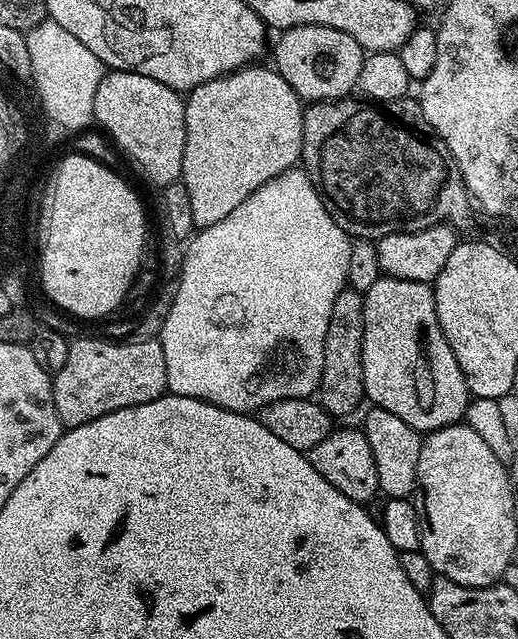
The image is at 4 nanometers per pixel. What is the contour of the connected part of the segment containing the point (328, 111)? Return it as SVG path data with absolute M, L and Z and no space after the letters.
M348 96L329 102L312 102L303 111L303 157L301 162L311 181L318 186L319 195L323 197L325 208L331 213L335 223L352 239L369 238L372 240L378 240L390 234L408 234L418 230L427 230L430 226L440 224L450 224L455 228L465 225L471 218L473 202L467 193L467 186L463 183L463 176L460 174L457 164L448 156L447 145L434 137L431 137L432 139L422 138L421 135L414 134L411 130L406 130L397 119L390 118L383 110L386 109L380 108L370 101L360 100L355 96Z

